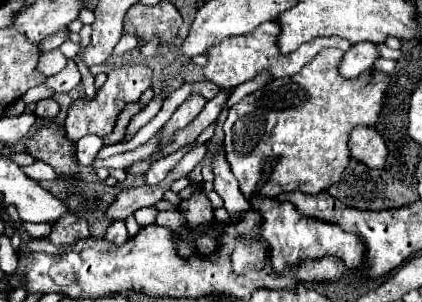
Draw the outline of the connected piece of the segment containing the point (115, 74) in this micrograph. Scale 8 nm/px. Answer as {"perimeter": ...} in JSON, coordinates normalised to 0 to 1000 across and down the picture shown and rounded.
{"perimeter":[[[294,215],[294,222],[280,222],[280,228],[265,228],[256,242],[256,262],[251,275],[237,288],[227,328],[218,334],[204,334],[204,328],[185,328],[180,341],[166,348],[161,361],[161,387],[156,387],[156,440],[161,440],[161,460],[171,467],[185,467],[194,460],[199,447],[232,447],[232,454],[251,454],[270,434],[270,414],[275,414],[275,394],[280,394],[280,374],[313,334],[327,334],[332,315],[360,281],[360,235],[346,222],[346,215]]]}

